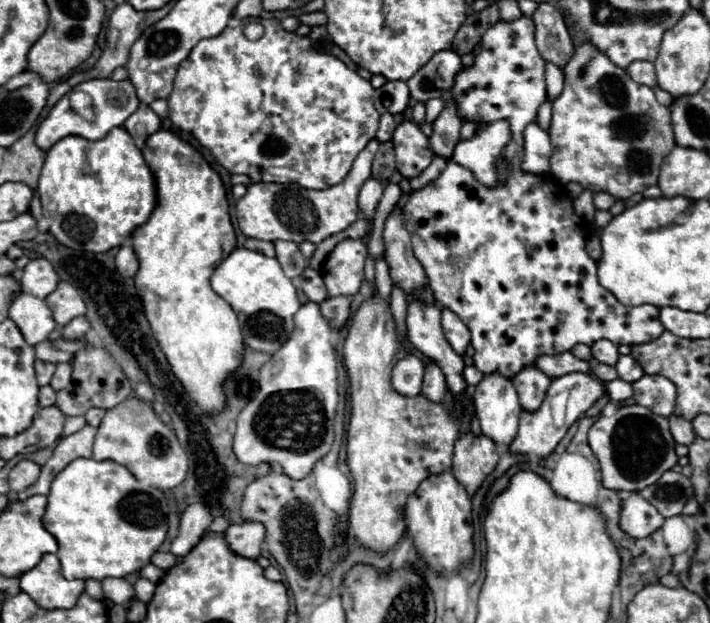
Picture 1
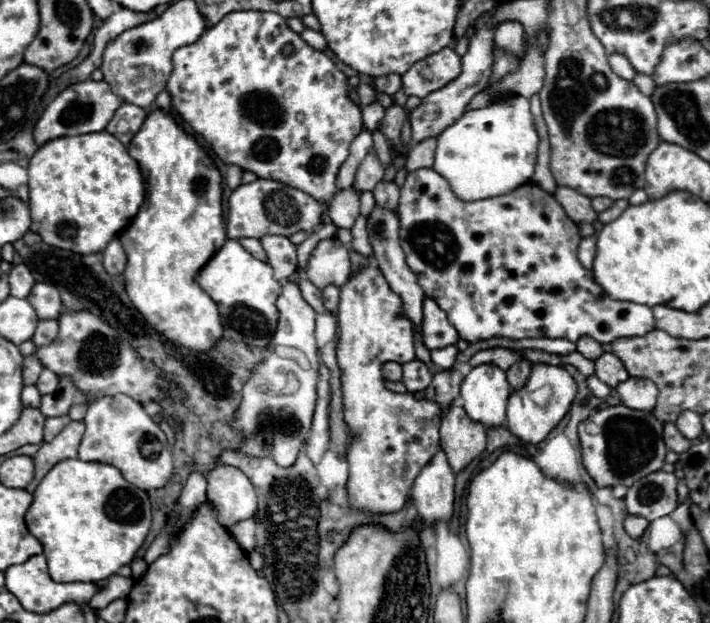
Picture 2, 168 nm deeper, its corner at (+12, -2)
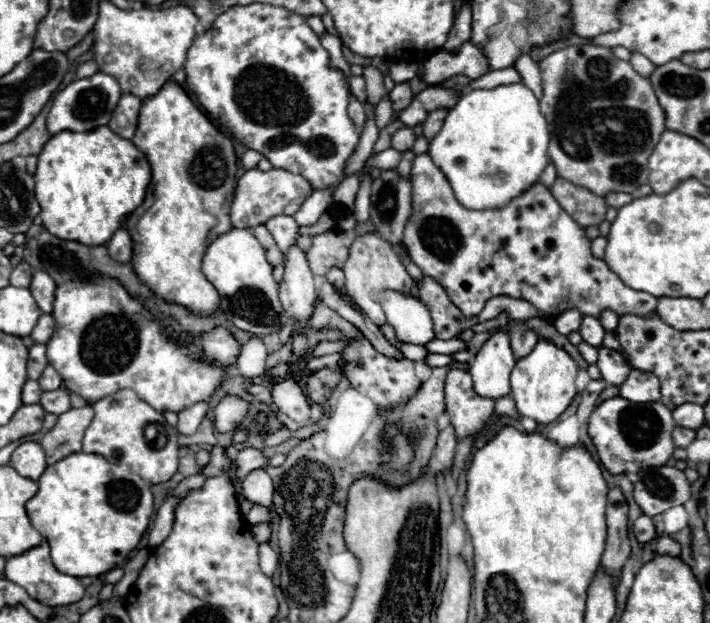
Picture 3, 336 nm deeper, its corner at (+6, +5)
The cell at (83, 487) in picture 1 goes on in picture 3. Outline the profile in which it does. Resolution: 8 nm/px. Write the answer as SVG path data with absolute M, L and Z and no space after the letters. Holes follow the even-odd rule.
M76 452L44 470L38 480L38 492L26 502L26 512L32 526L50 544L56 570L76 578L100 576L122 564L146 532L154 508L150 486L150 482L132 474L126 466L112 464L98 454Z

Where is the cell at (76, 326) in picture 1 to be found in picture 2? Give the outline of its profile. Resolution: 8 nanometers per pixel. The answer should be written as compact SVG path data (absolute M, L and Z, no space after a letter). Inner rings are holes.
M40 321L32 341L36 343L36 347L42 347L46 345L46 341L56 339L56 335L58 335L58 321Z

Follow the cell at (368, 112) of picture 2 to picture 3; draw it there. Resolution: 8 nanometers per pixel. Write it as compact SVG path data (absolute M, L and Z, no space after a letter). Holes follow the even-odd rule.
M374 66L364 68L364 80L366 80L366 92L368 92L368 102L378 104L380 98L386 94L384 84L382 84L382 72Z

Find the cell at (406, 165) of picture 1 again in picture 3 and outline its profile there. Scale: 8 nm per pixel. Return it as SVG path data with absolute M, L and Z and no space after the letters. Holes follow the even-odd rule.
M408 82L396 84L396 86L394 86L394 90L390 92L390 100L392 100L394 112L404 110L404 108L410 104L410 100L412 100L412 90L410 90L410 84L408 84Z

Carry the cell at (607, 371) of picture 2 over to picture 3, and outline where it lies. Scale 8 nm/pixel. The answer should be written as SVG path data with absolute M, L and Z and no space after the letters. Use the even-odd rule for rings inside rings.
M608 348L598 350L598 362L596 364L600 368L602 380L606 384L614 384L614 386L620 386L630 372L630 366L622 358L622 354L616 350L608 350Z

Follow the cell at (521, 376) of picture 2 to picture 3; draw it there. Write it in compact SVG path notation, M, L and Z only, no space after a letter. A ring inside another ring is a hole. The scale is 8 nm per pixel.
M512 320L512 330L510 330L510 342L512 342L512 350L516 358L522 358L526 354L532 352L532 348L538 342L536 332L532 332L530 328L526 328L524 320Z

